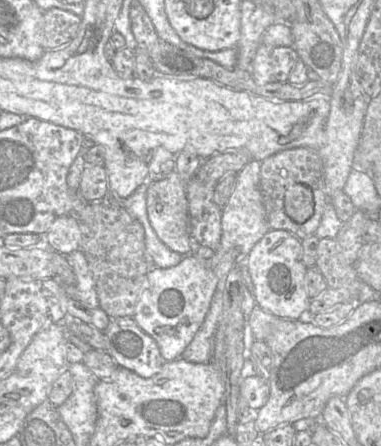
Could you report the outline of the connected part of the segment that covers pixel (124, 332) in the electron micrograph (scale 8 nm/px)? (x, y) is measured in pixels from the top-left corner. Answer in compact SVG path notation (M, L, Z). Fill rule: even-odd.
M133 317L110 318L103 332L107 338L106 352L118 367L131 370L142 378L150 378L160 371L165 361L159 347Z

